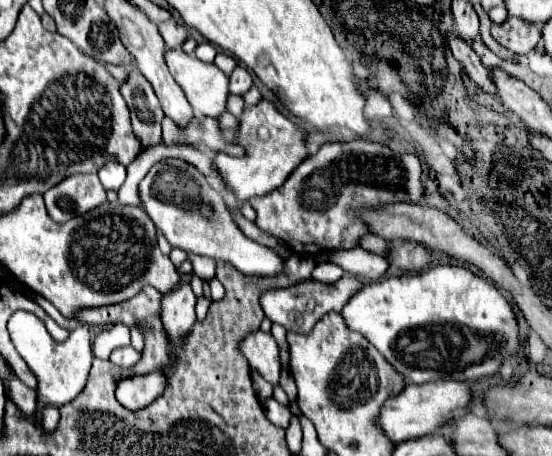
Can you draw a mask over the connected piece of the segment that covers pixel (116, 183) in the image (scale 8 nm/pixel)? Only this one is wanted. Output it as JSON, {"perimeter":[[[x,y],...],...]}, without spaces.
{"perimeter":[[[117,161],[115,163],[105,163],[105,167],[99,169],[99,179],[101,179],[101,183],[107,191],[109,189],[117,191],[125,181],[125,167],[119,165]]]}

